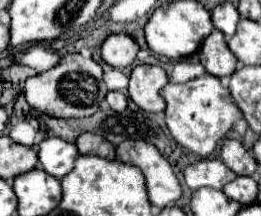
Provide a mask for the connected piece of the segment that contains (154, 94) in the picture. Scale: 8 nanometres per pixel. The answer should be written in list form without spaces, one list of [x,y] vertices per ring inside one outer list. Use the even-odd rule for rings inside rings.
[[[135,66],[129,78],[129,98],[147,112],[163,112],[165,100],[159,90],[169,82],[161,66]]]

